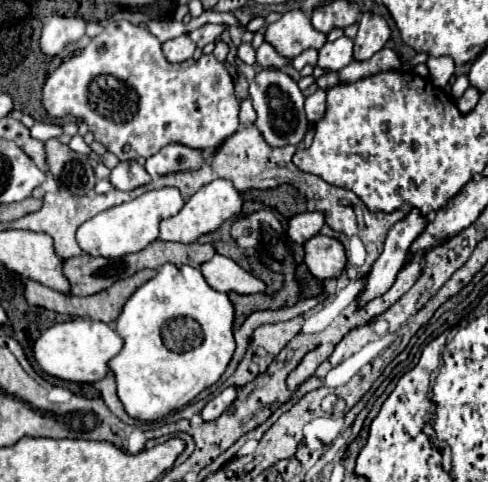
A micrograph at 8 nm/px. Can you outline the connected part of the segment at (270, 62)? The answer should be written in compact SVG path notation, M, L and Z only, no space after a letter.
M264 42L258 50L256 50L256 60L262 68L284 68L286 64L292 64L292 60L280 56L268 42Z

